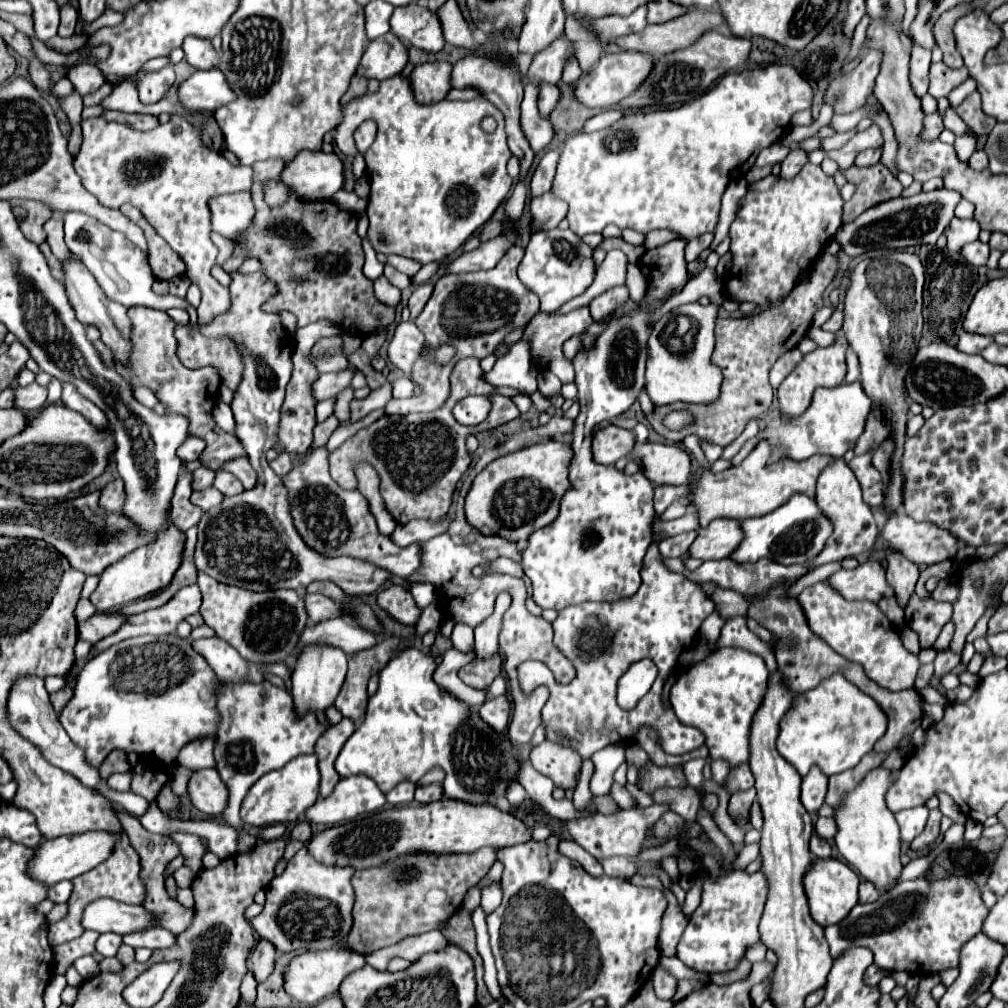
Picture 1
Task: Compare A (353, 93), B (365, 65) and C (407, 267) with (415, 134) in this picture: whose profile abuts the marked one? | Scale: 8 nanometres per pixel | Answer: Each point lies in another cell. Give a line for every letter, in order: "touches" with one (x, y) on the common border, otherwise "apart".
A: touches (355, 99)
B: touches (389, 78)
C: touches (406, 257)

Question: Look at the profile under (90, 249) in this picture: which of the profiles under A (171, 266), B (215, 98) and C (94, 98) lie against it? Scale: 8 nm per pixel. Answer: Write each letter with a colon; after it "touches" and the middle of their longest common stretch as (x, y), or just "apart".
A: touches (151, 267)
B: apart
C: apart

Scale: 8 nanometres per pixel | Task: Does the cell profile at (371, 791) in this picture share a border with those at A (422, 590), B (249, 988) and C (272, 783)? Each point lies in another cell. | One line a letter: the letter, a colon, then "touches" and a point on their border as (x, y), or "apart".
A: apart
B: apart
C: touches (309, 806)

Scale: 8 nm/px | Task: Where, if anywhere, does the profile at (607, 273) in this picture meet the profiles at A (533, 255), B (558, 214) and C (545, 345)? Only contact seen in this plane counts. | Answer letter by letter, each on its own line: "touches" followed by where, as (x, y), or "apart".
A: touches (583, 291)
B: apart
C: touches (571, 310)

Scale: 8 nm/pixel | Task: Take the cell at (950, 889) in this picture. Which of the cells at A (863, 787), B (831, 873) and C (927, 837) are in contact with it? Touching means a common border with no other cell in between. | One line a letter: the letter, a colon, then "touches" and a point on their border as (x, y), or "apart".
A: touches (894, 886)
B: touches (844, 918)
C: apart

